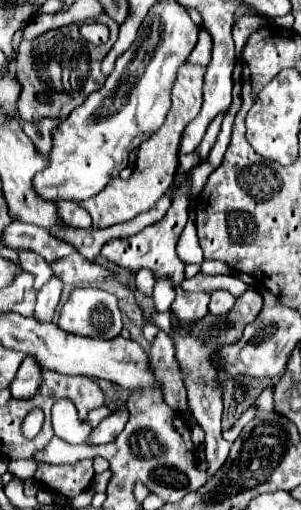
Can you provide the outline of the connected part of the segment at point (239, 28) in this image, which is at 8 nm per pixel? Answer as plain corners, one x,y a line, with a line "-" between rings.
242,16
232,29
232,37
235,45
236,56
241,56
248,36
258,28
267,25
267,21
262,16

